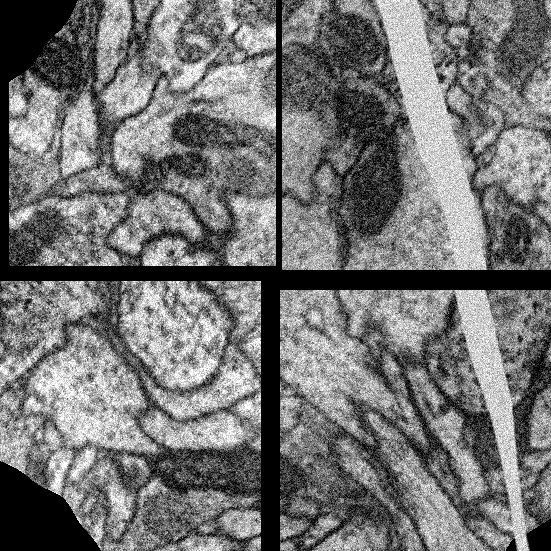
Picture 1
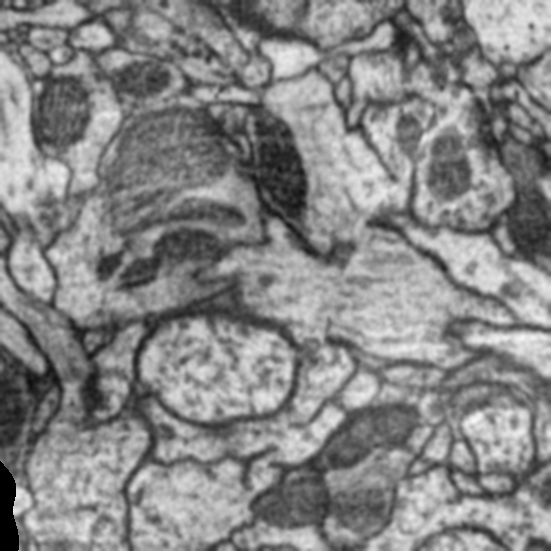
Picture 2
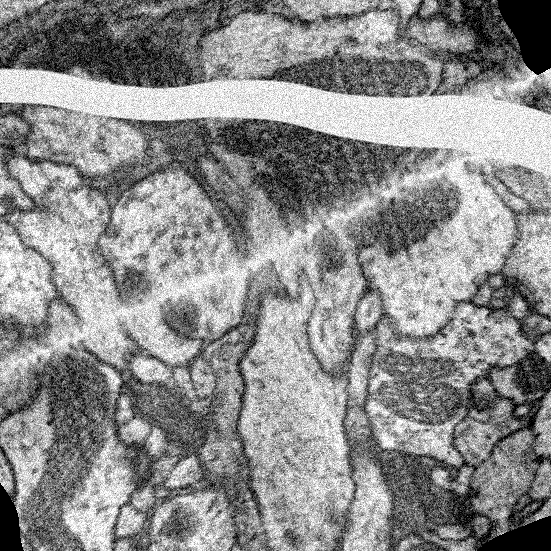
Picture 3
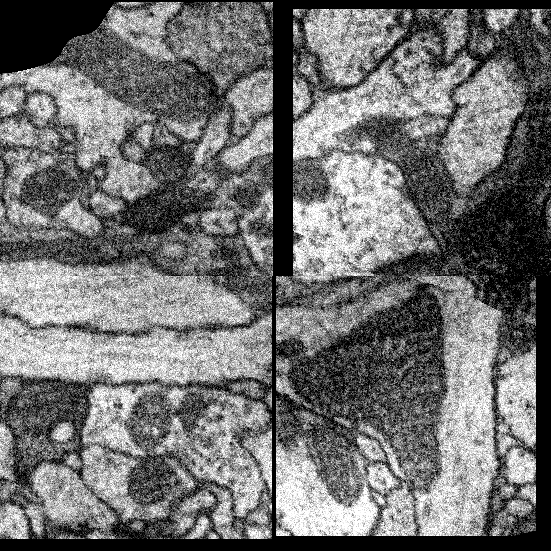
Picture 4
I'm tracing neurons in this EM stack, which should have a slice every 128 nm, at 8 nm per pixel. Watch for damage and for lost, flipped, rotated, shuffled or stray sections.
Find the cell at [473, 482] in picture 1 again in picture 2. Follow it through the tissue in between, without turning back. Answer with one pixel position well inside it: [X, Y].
[536, 300]

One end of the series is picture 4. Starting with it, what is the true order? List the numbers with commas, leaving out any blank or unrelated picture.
4, 3, 2, 1

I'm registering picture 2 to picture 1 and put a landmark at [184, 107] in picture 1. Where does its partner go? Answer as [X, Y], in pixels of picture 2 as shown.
[85, 260]

